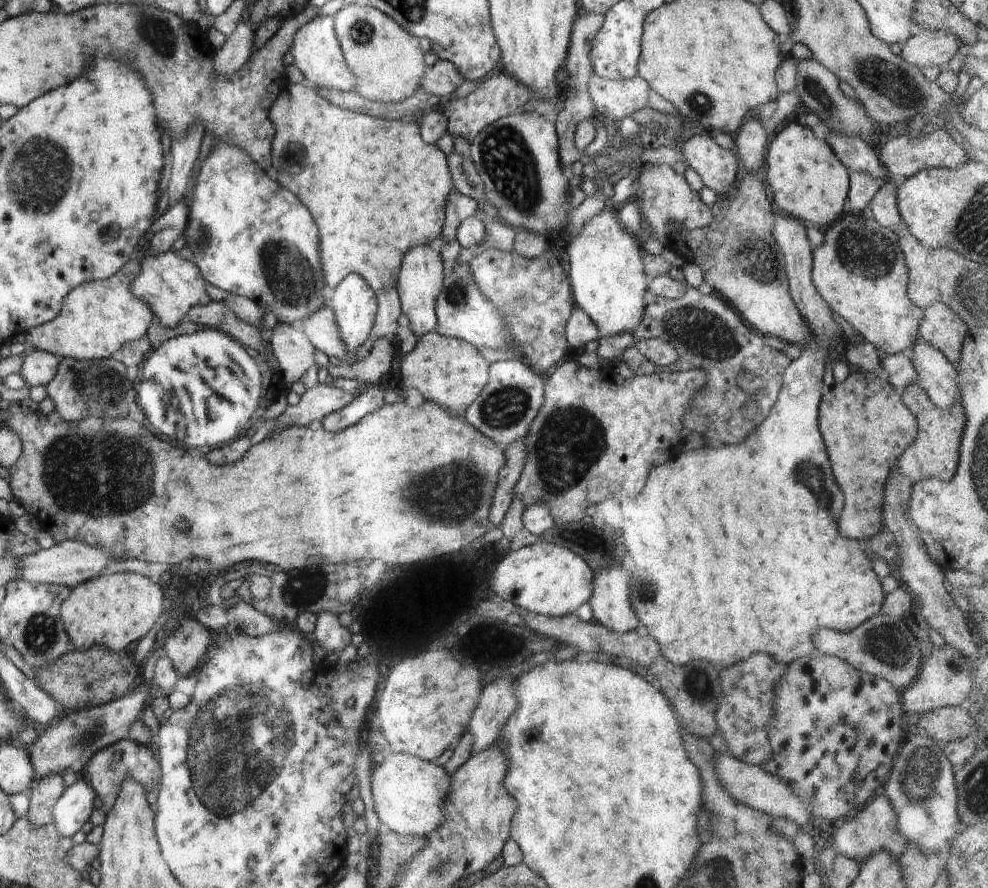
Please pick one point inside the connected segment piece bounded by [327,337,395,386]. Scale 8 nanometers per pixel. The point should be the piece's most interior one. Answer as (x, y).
(374, 369)

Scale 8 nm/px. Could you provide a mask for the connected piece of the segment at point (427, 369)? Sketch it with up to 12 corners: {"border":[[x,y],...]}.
{"border":[[424,334],[402,382],[464,414],[489,382],[468,342]]}

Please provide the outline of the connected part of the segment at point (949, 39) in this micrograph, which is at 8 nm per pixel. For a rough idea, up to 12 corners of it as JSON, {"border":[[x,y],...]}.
{"border":[[924,29],[902,44],[911,66],[945,68],[958,38]]}

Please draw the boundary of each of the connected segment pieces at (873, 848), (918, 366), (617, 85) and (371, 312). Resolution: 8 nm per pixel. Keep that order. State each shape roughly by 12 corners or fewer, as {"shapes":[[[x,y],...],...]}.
{"shapes":[[[880,791],[838,828],[833,846],[861,866],[908,843]],[[918,339],[917,382],[941,410],[960,399],[956,368]],[[593,73],[595,119],[617,123],[647,106],[650,86]],[[348,274],[329,302],[349,354],[375,324],[377,297]]]}

